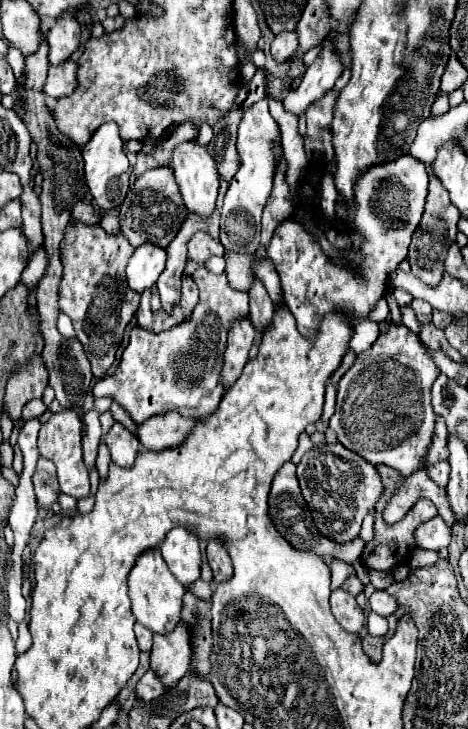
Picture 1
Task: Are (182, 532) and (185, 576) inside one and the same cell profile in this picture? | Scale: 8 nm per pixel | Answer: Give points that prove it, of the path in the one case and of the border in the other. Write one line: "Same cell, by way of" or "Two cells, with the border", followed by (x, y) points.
Same cell, by way of (181, 556), (190, 572)

